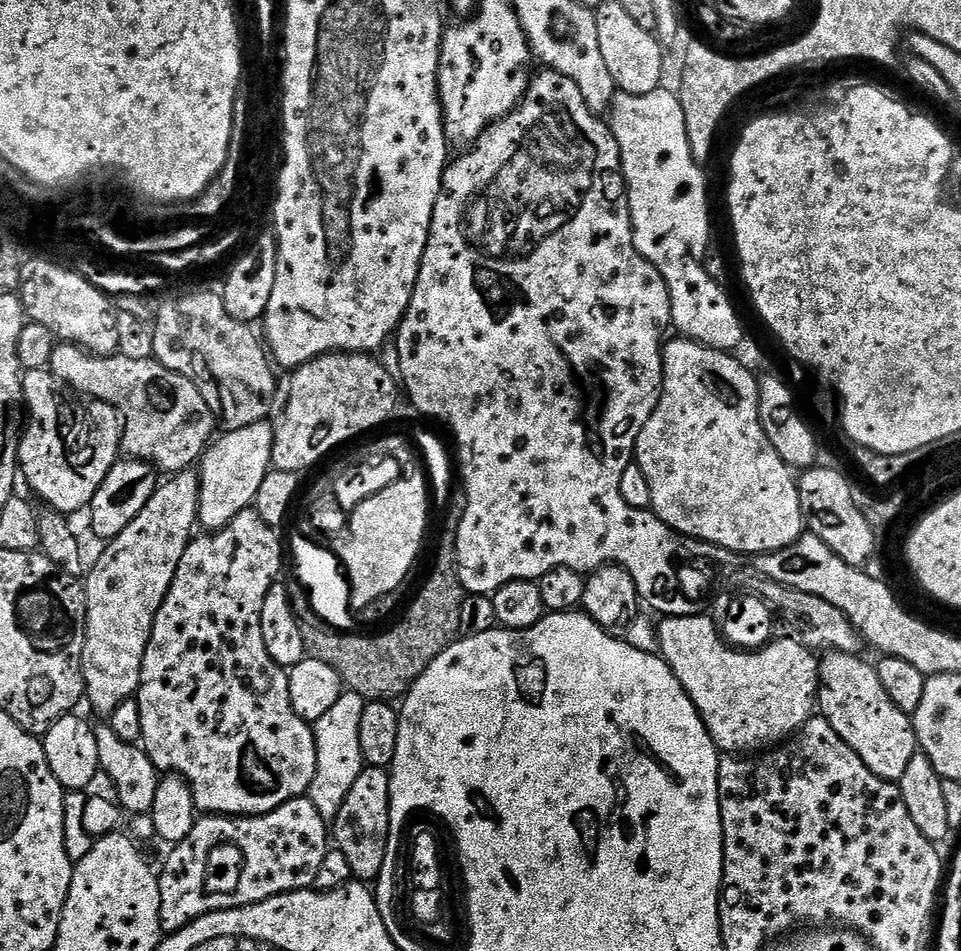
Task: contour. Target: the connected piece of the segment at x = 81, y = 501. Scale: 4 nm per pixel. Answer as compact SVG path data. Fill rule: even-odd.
M30 368L23 373L22 400L28 403L28 429L18 443L18 468L23 479L28 479L49 509L83 513L121 455L124 430L120 413L101 400L78 398L48 368Z

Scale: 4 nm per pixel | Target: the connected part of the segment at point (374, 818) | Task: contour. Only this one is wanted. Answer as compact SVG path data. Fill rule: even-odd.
M365 767L354 781L342 810L330 822L330 840L335 851L346 854L353 877L360 882L373 882L384 872L390 847L390 782L391 775L382 768Z

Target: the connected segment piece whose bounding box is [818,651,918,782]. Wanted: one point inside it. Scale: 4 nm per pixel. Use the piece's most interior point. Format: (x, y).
(851, 698)

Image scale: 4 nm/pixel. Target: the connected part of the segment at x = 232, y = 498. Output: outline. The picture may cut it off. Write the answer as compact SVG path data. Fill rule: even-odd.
M271 423L251 424L242 430L225 431L224 437L213 439L208 445L202 459L198 464L200 478L200 515L201 525L208 530L215 530L229 524L235 516L242 514L242 510L253 507L258 494L258 486L262 486L262 478L272 468L272 438L274 428Z

